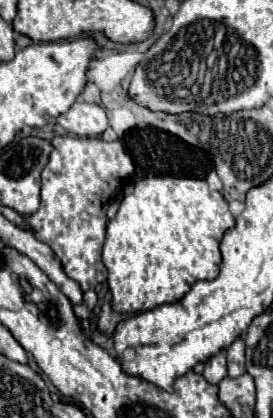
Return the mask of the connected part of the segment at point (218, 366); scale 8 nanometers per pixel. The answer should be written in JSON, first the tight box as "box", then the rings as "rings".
{"box":[204,351,226,385],"rings":[[[220,351],[218,355],[214,355],[204,369],[204,379],[212,385],[218,385],[224,377],[226,377],[226,351]]]}

